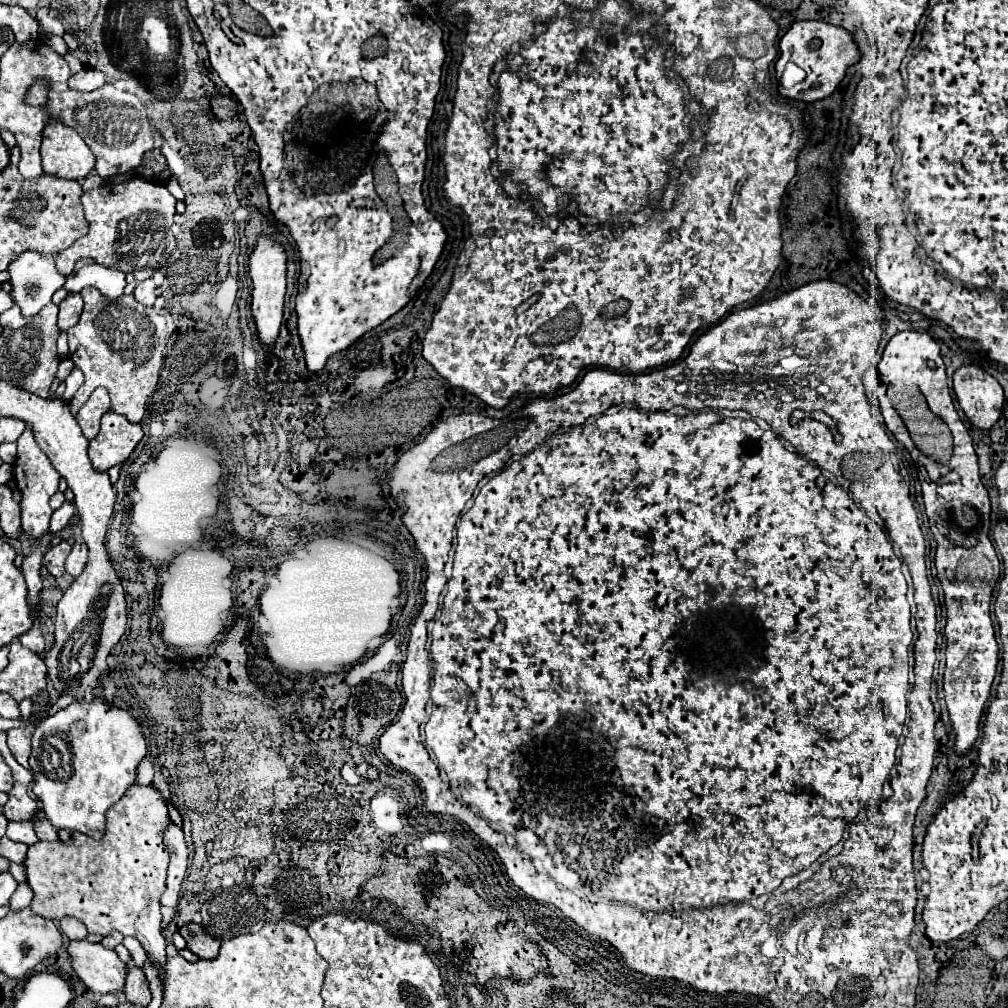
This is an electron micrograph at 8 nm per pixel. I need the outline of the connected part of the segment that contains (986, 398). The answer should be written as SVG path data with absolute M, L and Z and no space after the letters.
M962 365L954 373L954 393L970 423L990 429L1002 415L1004 391L1000 383L978 365Z

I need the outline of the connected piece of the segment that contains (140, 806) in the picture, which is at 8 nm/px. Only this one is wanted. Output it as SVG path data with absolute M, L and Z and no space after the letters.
M130 785L124 793L124 797L106 811L106 831L100 841L86 839L82 833L72 833L70 843L50 843L50 841L38 841L30 845L28 859L26 859L26 873L28 883L34 891L32 899L32 911L48 917L52 921L60 921L62 917L78 917L84 921L88 933L102 933L108 935L110 931L118 929L123 936L136 937L142 947L146 949L148 957L154 965L162 967L166 965L166 943L162 935L162 913L160 913L160 895L164 893L166 883L166 867L170 861L170 855L164 845L164 831L170 823L168 817L168 805L160 791L152 785Z

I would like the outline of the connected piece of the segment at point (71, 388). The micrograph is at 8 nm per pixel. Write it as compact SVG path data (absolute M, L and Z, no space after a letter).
M74 367L72 369L72 373L66 377L66 391L64 391L64 395L62 395L62 399L66 399L66 401L70 401L72 397L74 397L74 393L78 391L78 387L82 385L82 381L84 381L84 375L82 375L82 371L78 369L78 367Z

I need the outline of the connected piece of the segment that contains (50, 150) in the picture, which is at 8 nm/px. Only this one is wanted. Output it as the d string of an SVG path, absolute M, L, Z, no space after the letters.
M50 119L44 127L40 155L44 173L62 179L82 181L94 169L94 155L88 145L72 127L66 127L58 119Z

